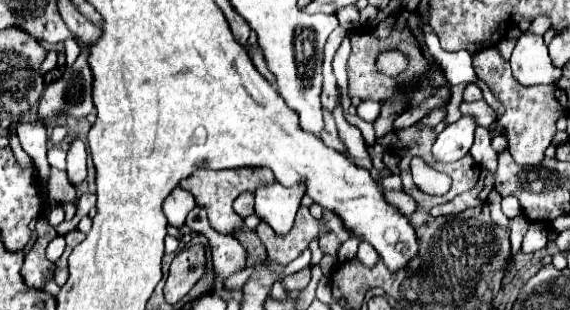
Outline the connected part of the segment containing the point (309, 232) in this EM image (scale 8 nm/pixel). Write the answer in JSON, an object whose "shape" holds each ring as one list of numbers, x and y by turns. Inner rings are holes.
{"shape":[[300,207,294,225,286,235,276,235,266,221,260,221,256,233,262,239,264,247,268,249,268,259,278,265,288,265,310,245,312,239,320,237,322,227,324,219,314,219,308,207]]}

